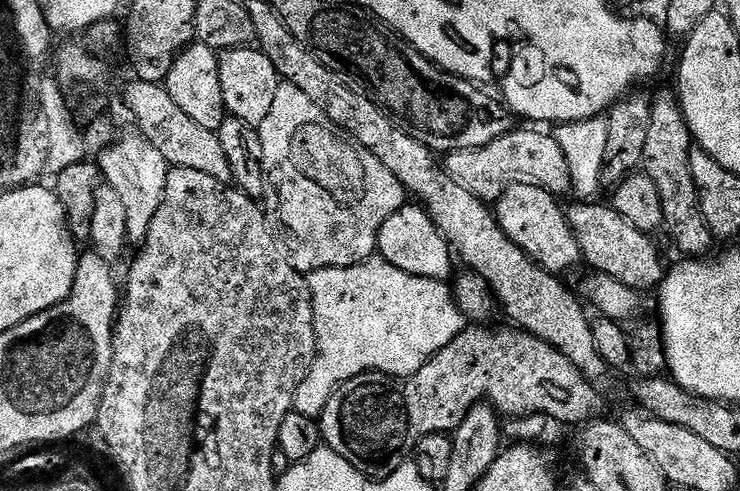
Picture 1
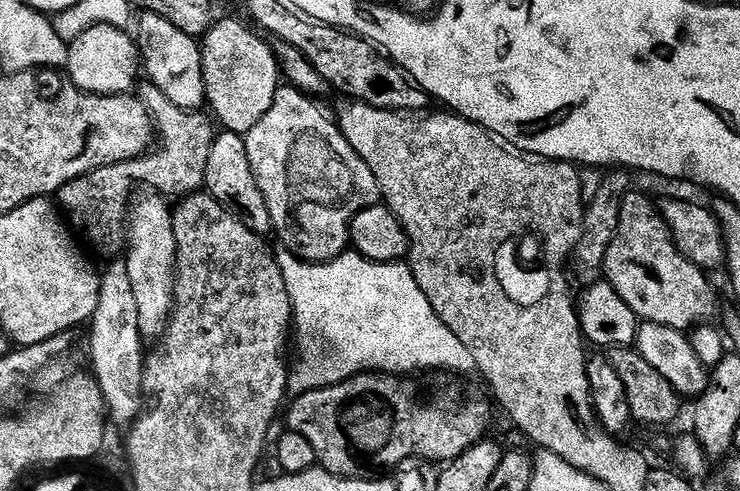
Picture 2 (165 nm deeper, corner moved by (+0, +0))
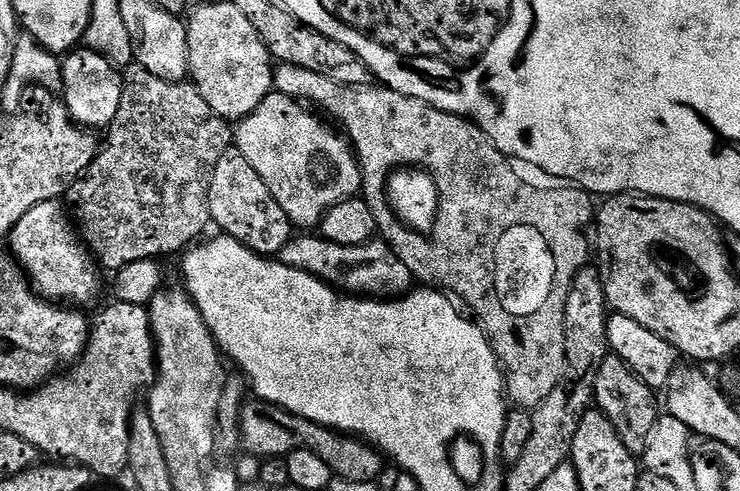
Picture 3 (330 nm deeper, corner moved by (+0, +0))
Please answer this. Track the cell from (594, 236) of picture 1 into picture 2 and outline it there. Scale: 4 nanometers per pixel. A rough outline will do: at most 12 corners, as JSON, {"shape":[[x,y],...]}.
{"shape":[[628,193],[603,275],[641,321],[711,325],[709,273]]}

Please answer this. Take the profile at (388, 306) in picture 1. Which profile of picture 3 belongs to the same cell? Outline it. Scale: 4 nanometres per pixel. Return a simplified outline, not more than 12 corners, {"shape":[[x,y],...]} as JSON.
{"shape":[[296,234],[281,264],[345,293],[396,298],[414,284],[383,242]]}

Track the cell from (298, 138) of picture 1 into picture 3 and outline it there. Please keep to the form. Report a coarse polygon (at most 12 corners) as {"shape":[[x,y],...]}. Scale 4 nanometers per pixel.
{"shape":[[273,90],[234,128],[300,230],[362,188],[349,141]]}

